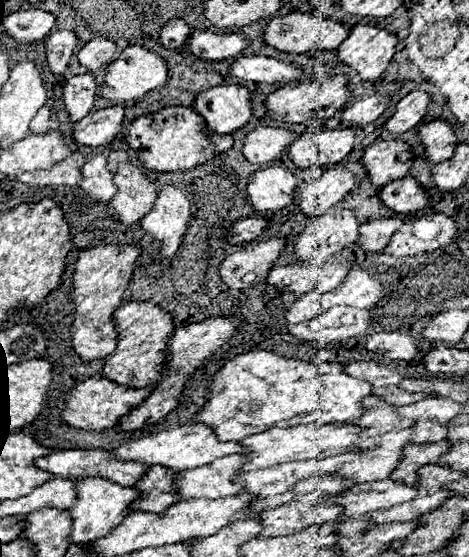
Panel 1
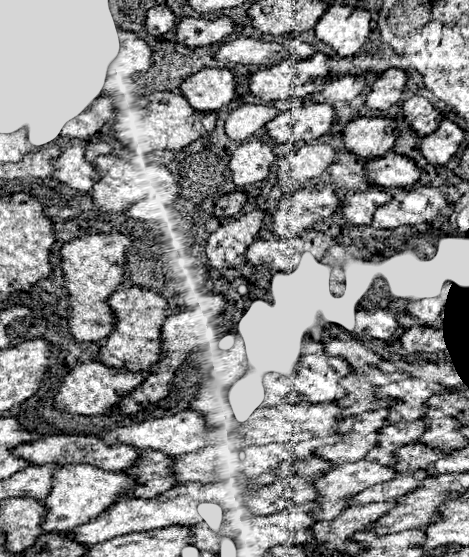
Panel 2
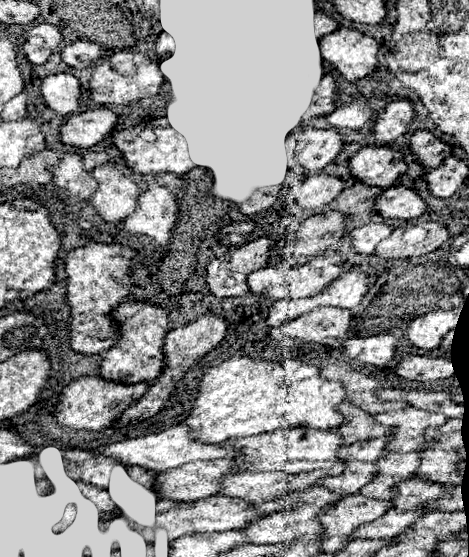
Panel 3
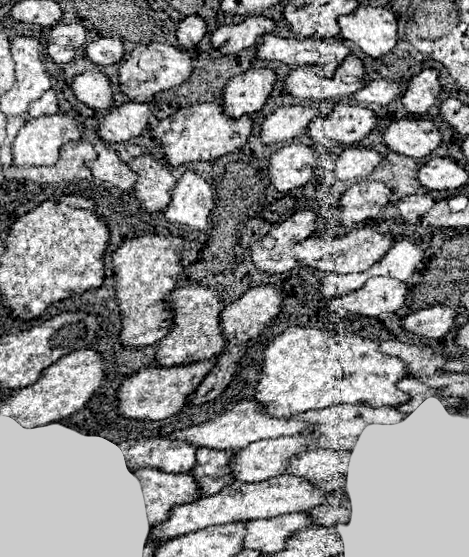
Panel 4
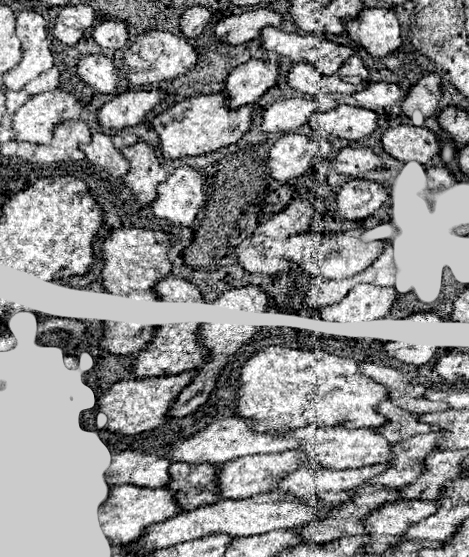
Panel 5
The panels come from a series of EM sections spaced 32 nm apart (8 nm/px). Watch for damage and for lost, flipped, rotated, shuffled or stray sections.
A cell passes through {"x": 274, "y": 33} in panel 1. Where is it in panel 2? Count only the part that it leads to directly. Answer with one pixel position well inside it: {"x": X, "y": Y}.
{"x": 286, "y": 13}

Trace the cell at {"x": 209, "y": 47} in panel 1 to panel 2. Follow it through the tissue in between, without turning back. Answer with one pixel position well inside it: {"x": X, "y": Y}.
{"x": 192, "y": 32}

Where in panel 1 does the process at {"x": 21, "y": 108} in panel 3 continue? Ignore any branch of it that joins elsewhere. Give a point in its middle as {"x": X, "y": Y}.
{"x": 40, "y": 125}

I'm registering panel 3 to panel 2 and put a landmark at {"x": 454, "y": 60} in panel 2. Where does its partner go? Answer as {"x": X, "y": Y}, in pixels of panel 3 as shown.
{"x": 458, "y": 98}

